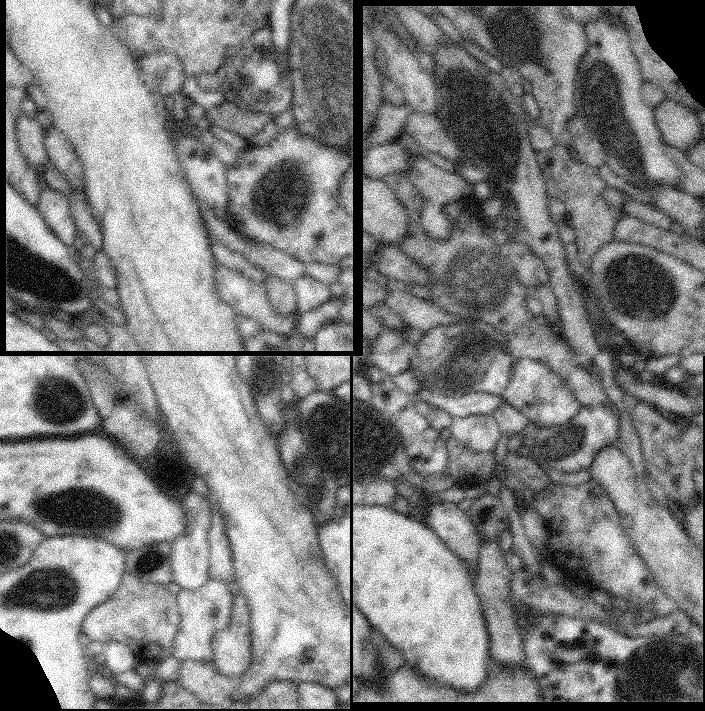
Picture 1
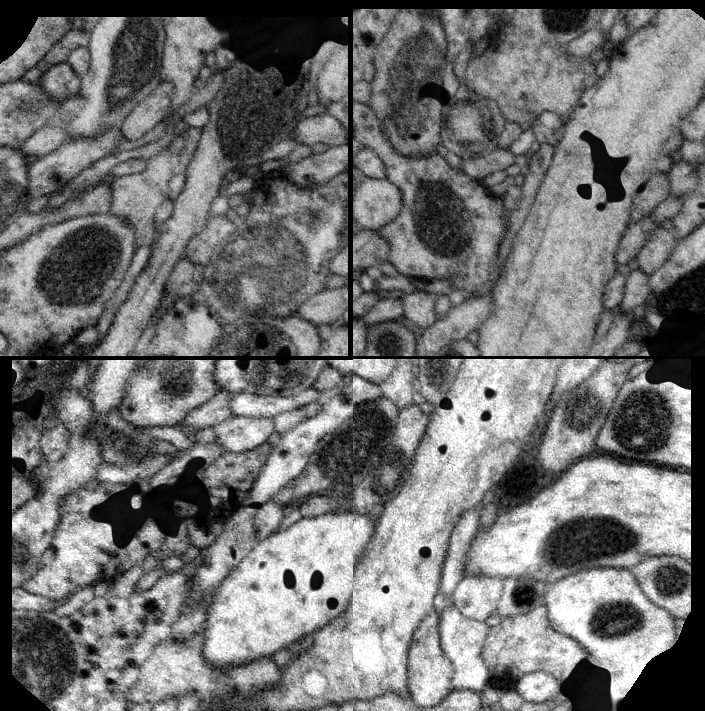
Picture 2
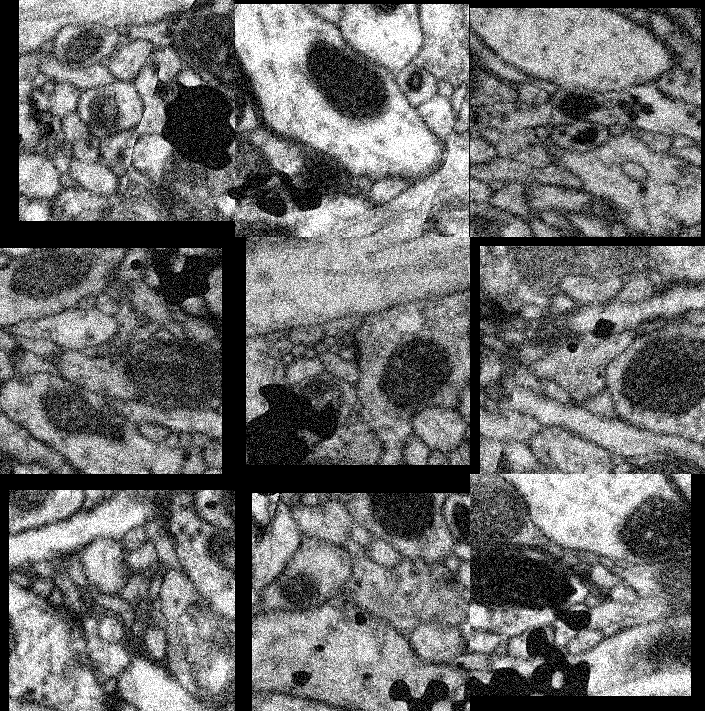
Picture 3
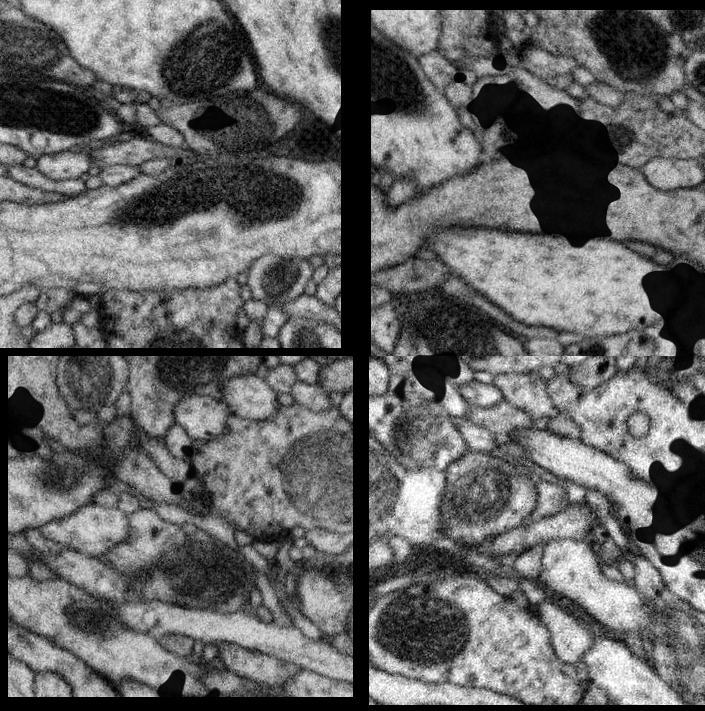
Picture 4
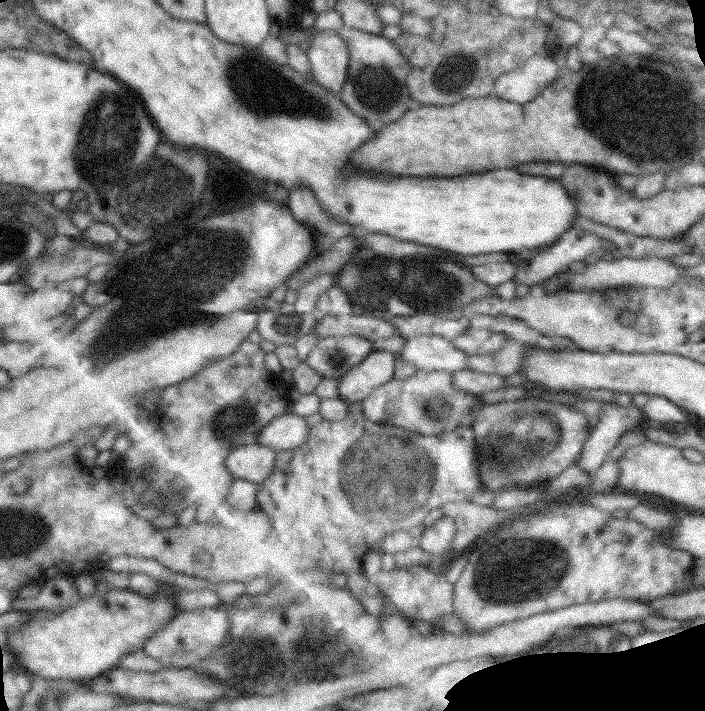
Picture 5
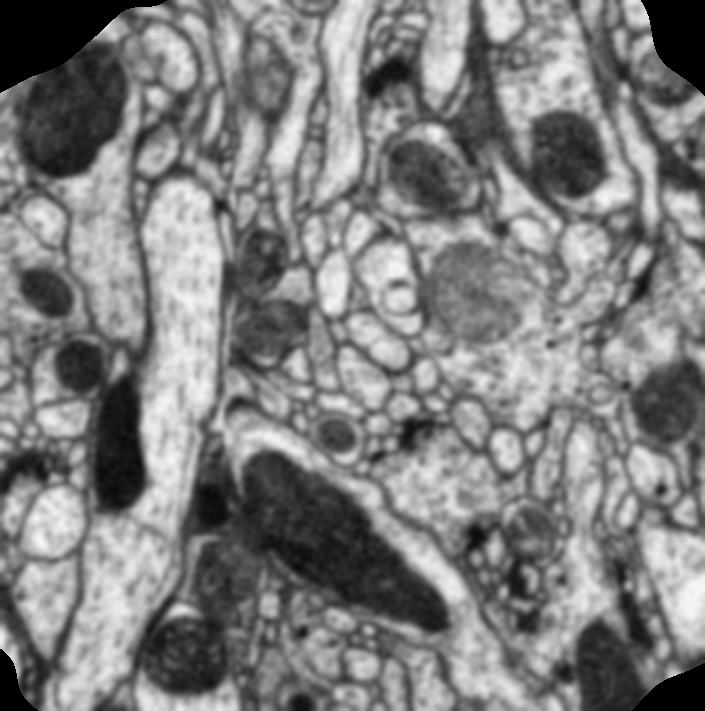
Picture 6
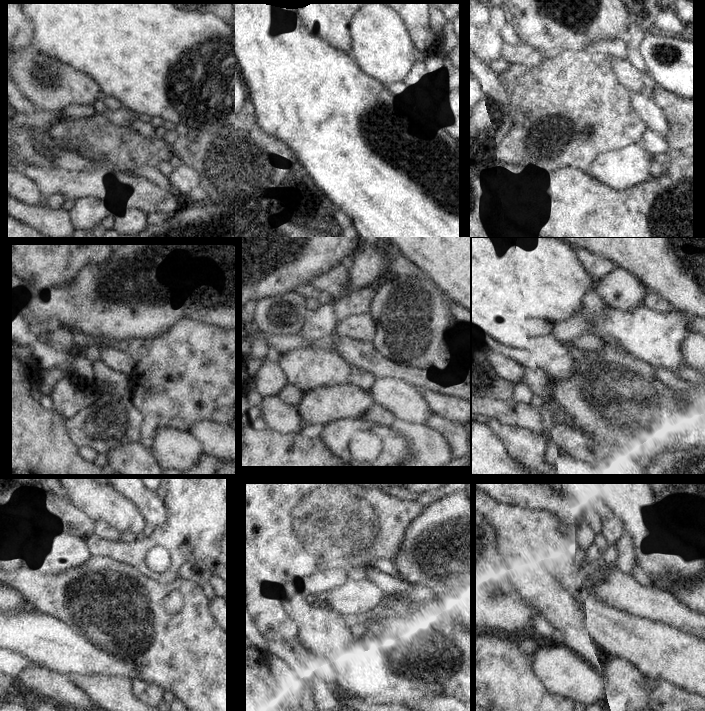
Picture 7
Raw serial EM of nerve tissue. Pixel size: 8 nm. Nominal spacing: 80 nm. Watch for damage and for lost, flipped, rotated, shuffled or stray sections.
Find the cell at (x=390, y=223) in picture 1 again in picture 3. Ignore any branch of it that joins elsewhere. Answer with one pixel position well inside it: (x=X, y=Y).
(x=441, y=429)

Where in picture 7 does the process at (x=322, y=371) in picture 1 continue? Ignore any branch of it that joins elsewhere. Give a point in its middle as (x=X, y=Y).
(x=307, y=369)

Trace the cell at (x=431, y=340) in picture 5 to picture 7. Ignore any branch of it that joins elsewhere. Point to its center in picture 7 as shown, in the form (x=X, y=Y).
(x=406, y=402)

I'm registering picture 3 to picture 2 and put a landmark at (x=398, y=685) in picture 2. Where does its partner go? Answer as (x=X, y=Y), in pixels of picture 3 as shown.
(x=353, y=592)

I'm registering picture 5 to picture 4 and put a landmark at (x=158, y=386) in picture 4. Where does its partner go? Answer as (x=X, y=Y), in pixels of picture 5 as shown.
(x=214, y=454)

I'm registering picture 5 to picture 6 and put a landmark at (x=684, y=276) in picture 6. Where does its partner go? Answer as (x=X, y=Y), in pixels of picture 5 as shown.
(x=392, y=697)

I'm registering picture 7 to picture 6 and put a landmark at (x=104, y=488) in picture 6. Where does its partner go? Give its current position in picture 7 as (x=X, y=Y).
(x=383, y=103)

